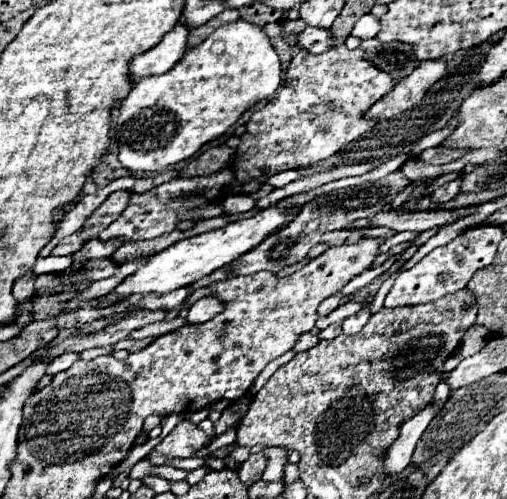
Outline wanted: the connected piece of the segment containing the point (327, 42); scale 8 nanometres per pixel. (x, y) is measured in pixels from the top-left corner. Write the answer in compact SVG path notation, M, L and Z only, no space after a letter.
M305 27L305 31L299 33L299 45L305 47L311 53L323 53L331 49L335 43L331 29L323 27Z

